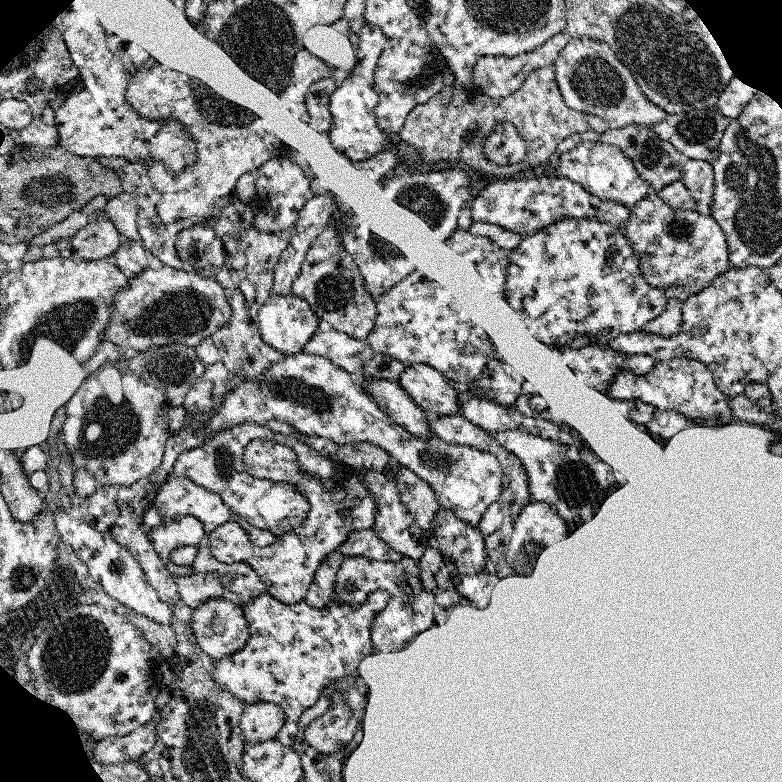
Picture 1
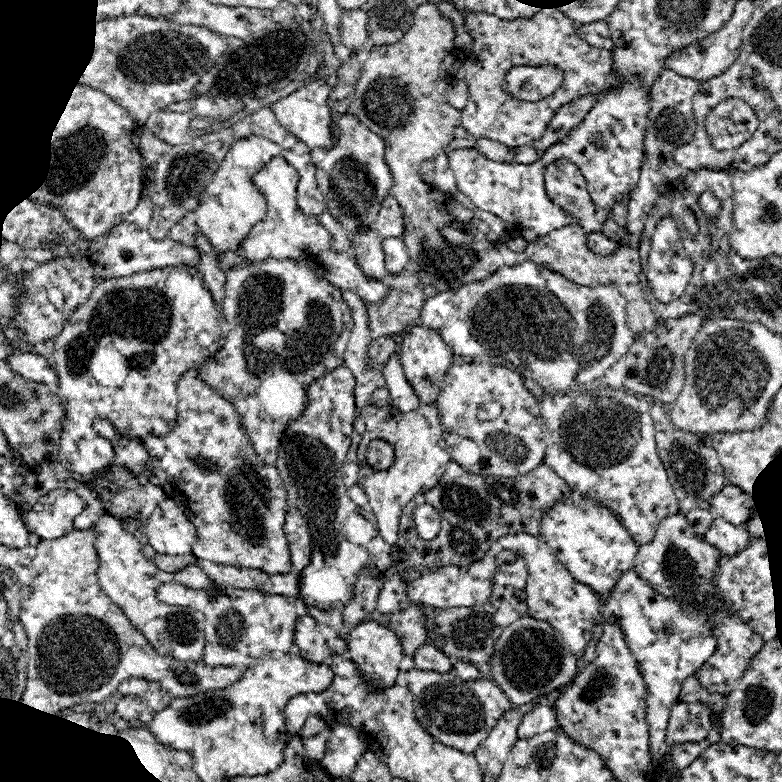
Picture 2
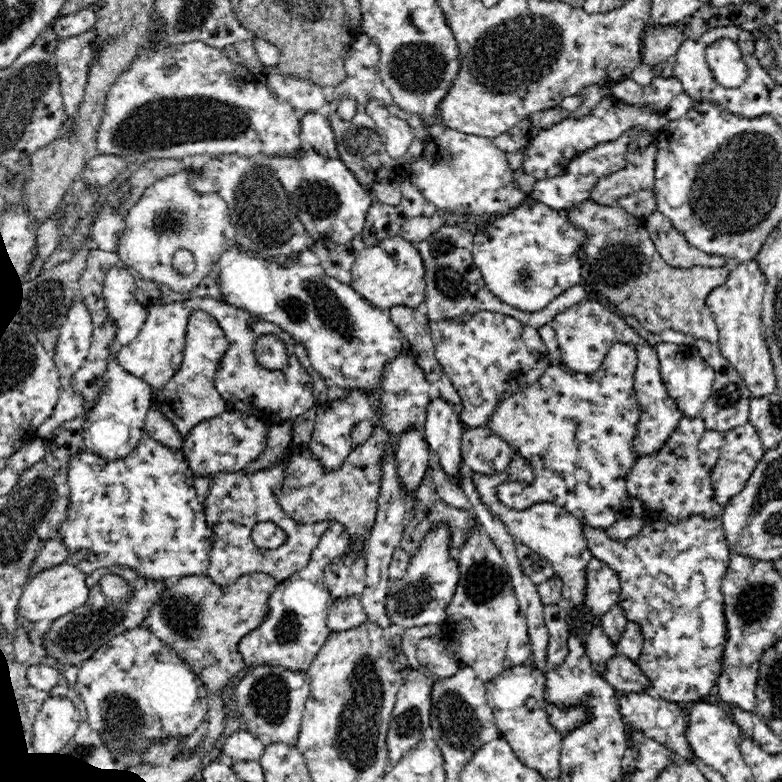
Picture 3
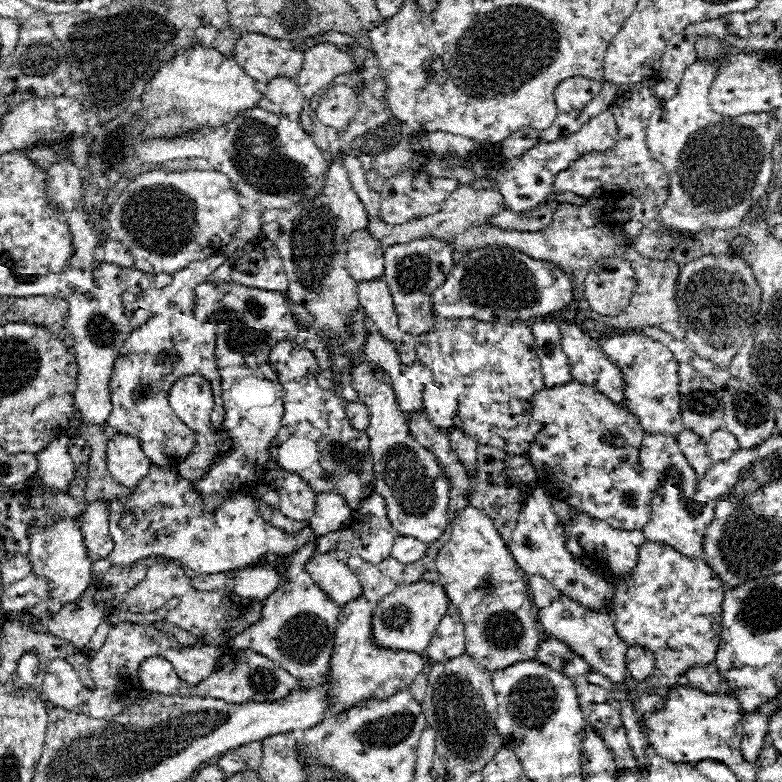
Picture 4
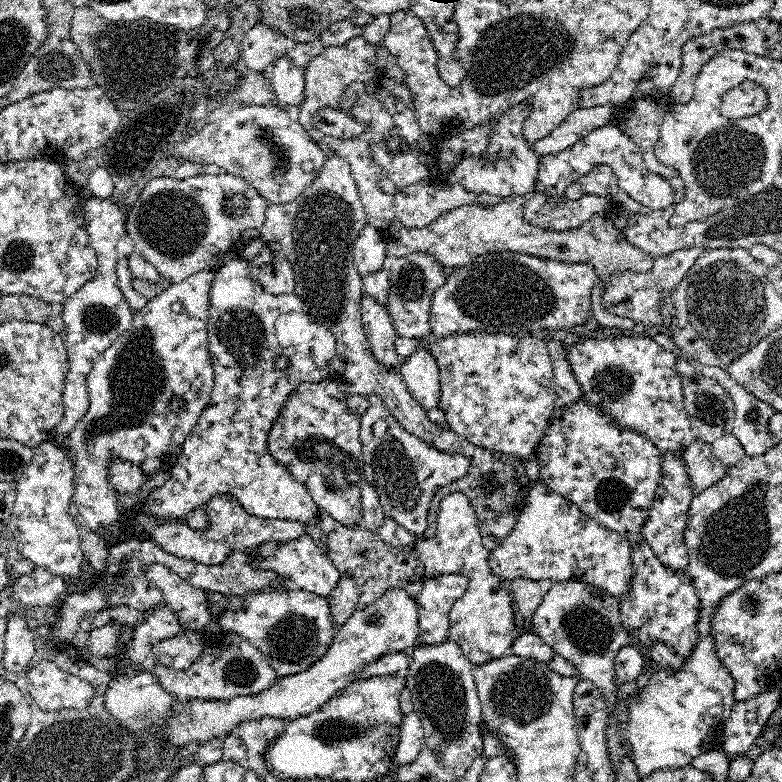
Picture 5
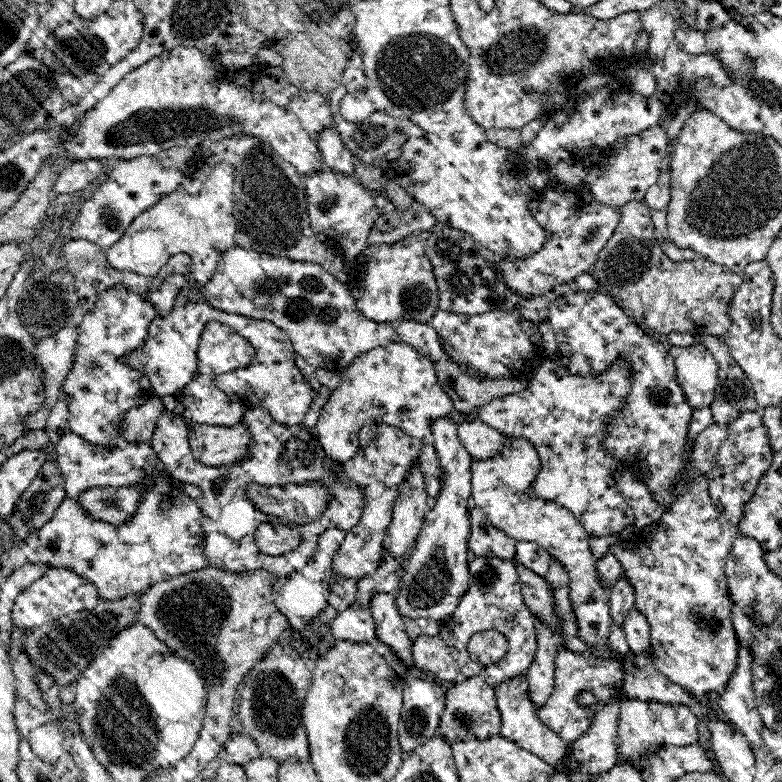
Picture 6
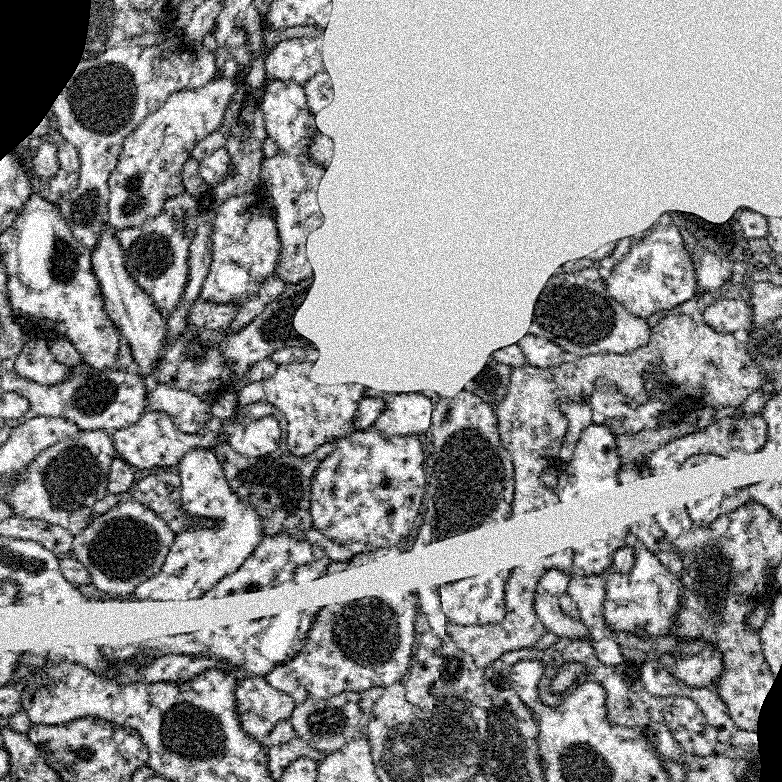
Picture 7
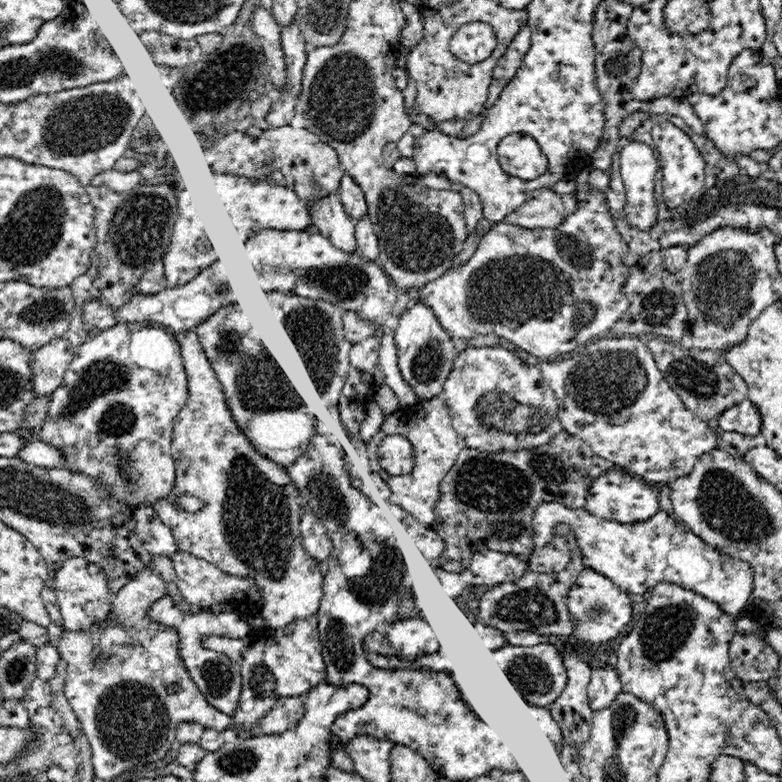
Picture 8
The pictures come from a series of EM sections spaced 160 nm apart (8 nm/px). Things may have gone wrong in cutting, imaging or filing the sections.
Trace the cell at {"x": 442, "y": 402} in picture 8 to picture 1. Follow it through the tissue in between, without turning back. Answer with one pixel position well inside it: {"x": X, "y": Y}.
{"x": 314, "y": 395}

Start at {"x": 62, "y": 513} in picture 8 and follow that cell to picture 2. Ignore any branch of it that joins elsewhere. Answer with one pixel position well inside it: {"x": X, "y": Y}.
{"x": 32, "y": 417}

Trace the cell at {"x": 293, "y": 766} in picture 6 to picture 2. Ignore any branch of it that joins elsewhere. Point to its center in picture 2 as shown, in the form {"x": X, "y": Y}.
{"x": 80, "y": 647}

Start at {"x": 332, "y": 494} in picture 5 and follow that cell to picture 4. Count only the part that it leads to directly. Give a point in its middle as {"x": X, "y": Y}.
{"x": 316, "y": 441}

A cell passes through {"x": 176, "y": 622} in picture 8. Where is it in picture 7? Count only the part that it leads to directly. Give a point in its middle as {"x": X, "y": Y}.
{"x": 152, "y": 156}

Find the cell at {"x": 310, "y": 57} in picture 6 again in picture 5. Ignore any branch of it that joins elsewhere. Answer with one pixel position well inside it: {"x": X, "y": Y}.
{"x": 299, "y": 2}

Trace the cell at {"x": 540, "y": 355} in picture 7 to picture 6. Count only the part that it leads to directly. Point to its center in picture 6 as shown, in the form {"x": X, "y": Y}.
{"x": 396, "y": 282}

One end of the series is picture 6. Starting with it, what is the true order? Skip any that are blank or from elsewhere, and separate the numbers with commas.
6, 3, 1, 4, 5, 7, 2, 8

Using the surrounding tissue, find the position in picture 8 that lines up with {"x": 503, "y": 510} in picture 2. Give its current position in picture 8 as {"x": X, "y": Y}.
{"x": 530, "y": 481}

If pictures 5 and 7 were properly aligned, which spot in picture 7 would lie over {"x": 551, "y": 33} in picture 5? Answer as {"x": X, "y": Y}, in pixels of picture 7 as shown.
{"x": 726, "y": 617}

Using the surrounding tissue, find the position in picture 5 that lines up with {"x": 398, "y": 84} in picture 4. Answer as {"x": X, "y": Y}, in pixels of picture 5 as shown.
{"x": 409, "y": 88}

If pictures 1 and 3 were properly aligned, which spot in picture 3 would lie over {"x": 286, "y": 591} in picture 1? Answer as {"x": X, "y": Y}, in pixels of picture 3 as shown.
{"x": 190, "y": 462}

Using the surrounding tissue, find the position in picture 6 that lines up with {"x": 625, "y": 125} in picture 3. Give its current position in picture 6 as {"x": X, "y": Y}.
{"x": 625, "y": 125}

